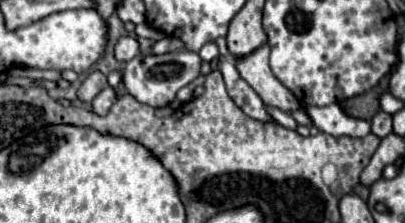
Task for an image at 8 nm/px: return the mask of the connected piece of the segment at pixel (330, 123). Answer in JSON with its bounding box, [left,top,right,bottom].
[305,104,371,138]

